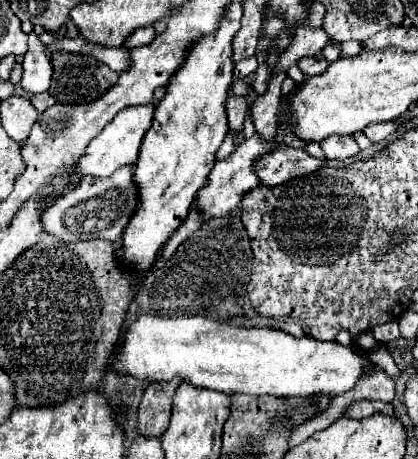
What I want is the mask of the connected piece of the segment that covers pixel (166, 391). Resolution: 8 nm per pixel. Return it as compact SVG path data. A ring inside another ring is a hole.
M174 377L166 383L150 383L144 391L140 411L138 411L138 431L144 435L162 435L168 429L170 411L172 411L172 397L178 385L182 383L180 377Z

